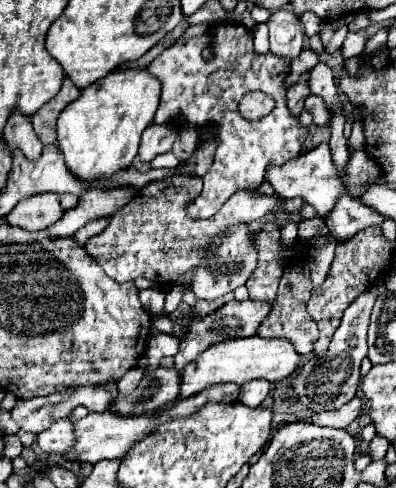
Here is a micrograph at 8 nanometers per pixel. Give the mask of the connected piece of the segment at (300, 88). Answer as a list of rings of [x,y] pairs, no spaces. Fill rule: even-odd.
[[[309,72],[301,74],[301,78],[299,78],[295,84],[291,84],[291,86],[287,88],[287,104],[289,104],[289,110],[291,110],[293,116],[299,116],[299,114],[303,112],[305,96],[311,94],[309,84],[307,84],[309,80],[305,80],[305,76],[309,76]]]

